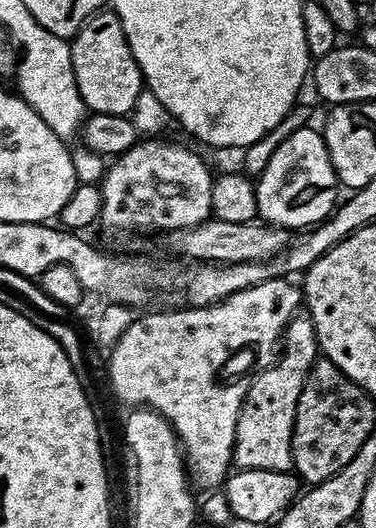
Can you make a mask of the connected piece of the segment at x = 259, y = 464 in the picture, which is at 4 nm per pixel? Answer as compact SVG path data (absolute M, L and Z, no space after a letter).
M297 314L292 318L283 332L281 352L282 348L283 357L267 366L272 368L265 369L259 377L256 375L252 379L247 397L243 399L237 418L235 449L231 451L231 459L236 469L292 471L291 439L297 414L297 398L301 398L307 374L320 355L319 339L310 315Z

